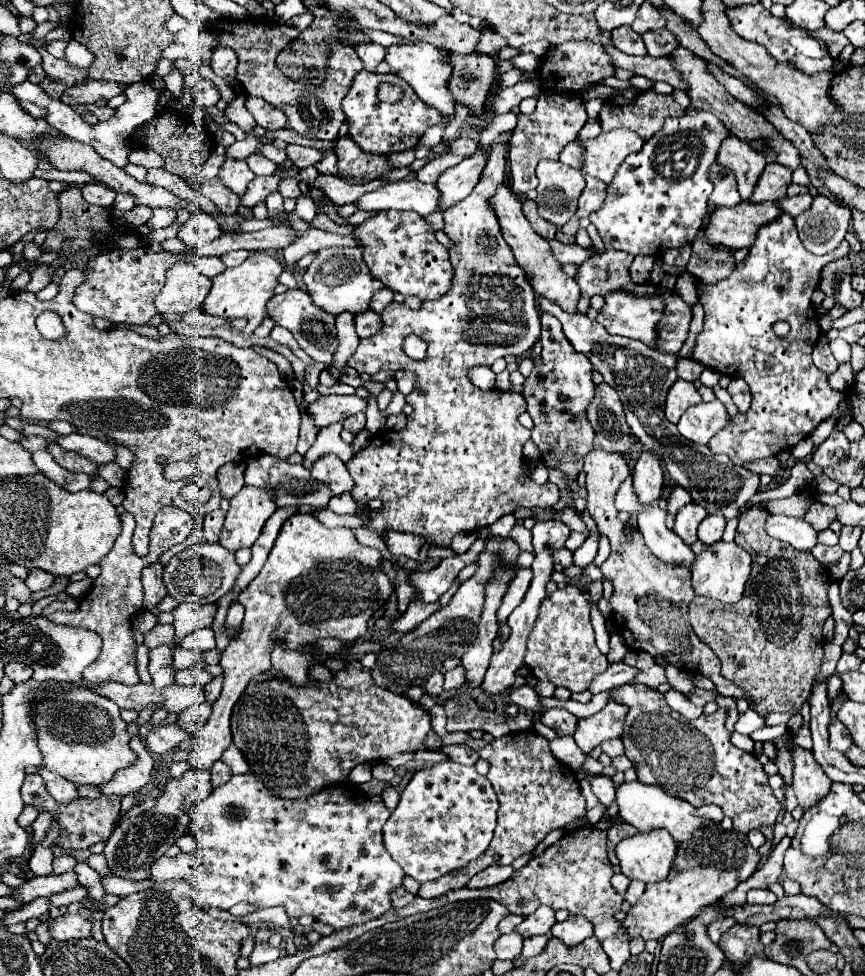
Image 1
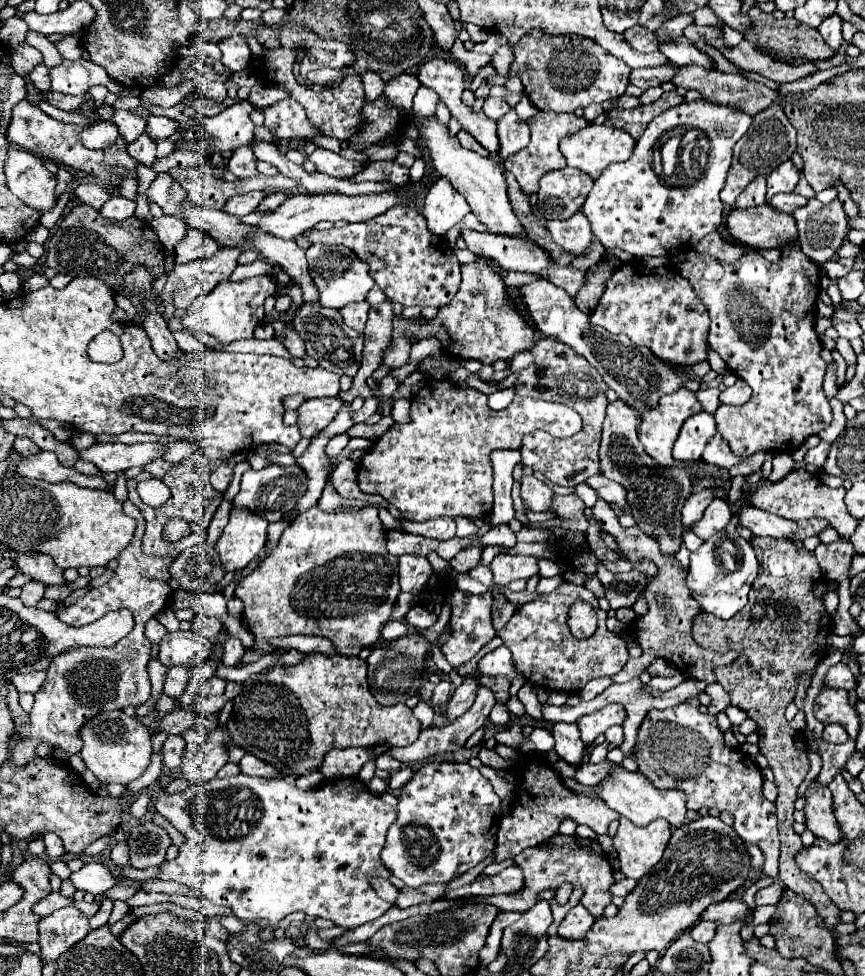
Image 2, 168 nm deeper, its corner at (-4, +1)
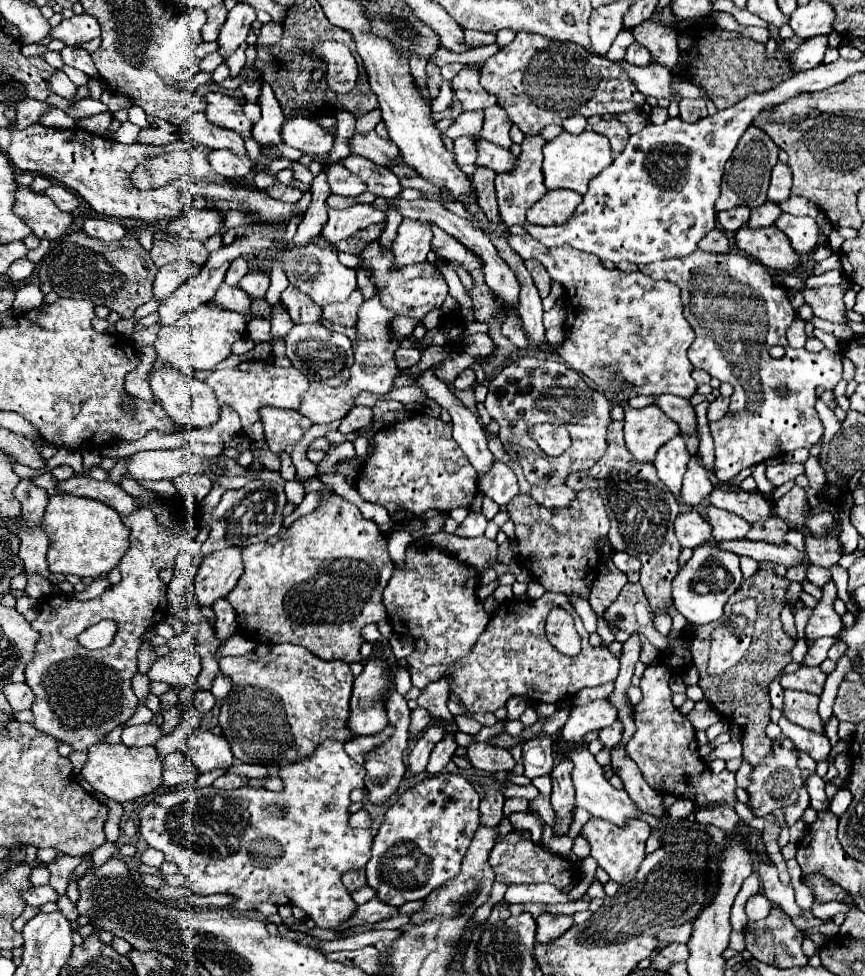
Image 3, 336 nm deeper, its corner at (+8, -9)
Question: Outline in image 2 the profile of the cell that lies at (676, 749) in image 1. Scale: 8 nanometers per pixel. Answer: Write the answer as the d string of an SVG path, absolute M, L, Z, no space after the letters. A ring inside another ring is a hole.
M689 698L669 710L651 710L645 716L637 740L637 764L641 774L645 774L657 788L683 790L687 794L689 810L697 810L701 806L729 810L735 816L733 830L743 838L743 842L755 844L763 852L763 872L777 878L777 814L775 804L761 794L761 770L747 754L725 746L715 716L701 714L697 698Z

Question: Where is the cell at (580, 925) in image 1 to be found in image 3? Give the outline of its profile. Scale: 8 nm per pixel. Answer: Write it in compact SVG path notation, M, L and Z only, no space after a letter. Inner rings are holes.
M539 916L537 918L537 942L553 942L557 940L561 934L565 934L565 930L569 930L573 926L573 918L571 916Z

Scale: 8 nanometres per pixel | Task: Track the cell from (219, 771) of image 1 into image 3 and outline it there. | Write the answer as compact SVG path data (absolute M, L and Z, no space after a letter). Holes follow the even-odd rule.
M227 772L227 774L219 776L219 778L213 782L213 786L217 786L217 788L225 788L225 790L241 788L241 786L245 786L245 776L237 776L237 774Z

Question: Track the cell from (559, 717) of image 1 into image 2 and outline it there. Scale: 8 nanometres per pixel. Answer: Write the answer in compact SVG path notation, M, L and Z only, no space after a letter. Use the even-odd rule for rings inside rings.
M557 722L555 728L553 728L553 738L555 738L555 752L557 752L557 756L561 760L565 760L569 766L579 768L583 764L585 744L579 738L577 724Z

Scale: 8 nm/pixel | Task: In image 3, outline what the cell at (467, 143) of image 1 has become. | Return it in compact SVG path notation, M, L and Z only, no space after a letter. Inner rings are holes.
M455 138L453 142L453 154L459 166L467 166L467 164L475 164L477 152L475 152L475 138Z

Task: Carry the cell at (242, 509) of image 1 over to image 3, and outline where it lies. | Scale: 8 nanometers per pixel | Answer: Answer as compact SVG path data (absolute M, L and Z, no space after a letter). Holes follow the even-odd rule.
M229 546L211 552L203 558L199 574L195 578L197 598L201 606L211 606L217 598L227 596L243 574L241 546Z

